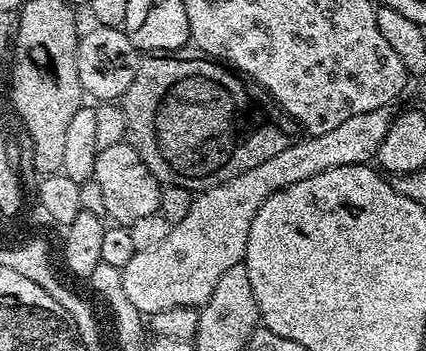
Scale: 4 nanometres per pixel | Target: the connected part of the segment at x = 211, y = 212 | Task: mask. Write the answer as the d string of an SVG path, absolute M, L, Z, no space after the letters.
M382 106L373 108L373 112L361 112L361 116L349 116L349 120L345 120L345 124L337 124L333 132L303 136L300 142L292 141L281 152L277 152L277 156L265 160L265 164L257 164L257 168L249 168L249 172L230 178L227 182L208 185L208 190L191 202L184 218L172 225L169 236L165 236L161 244L151 246L147 250L136 251L134 261L138 266L143 262L139 266L139 275L135 278L135 292L133 290L136 308L143 316L154 316L173 308L182 306L199 308L210 302L211 293L217 288L225 272L229 272L229 268L246 259L249 228L264 200L270 194L284 190L289 184L297 184L301 180L309 180L309 176L329 172L329 168L362 166L370 163L389 132L393 121L391 112L393 112L391 106Z

